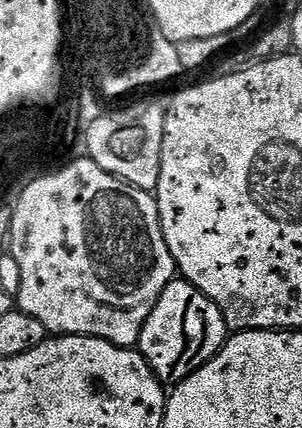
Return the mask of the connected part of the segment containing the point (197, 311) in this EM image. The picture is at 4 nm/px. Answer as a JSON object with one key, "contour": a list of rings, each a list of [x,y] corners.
{"contour":[[[173,279],[166,291],[162,291],[150,319],[144,324],[138,349],[148,361],[156,378],[165,386],[175,387],[195,369],[201,369],[207,361],[214,359],[229,336],[228,320],[224,318],[224,313],[216,306],[216,302],[211,301],[200,289],[195,289],[189,281]]]}

